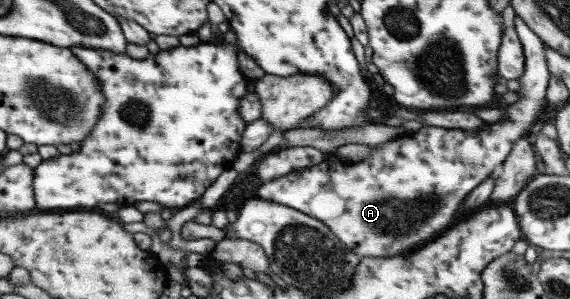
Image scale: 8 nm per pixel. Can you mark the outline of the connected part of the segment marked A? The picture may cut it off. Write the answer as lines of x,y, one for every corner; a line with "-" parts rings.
515,16
513,23
523,48
524,66
522,74
517,78
520,84
517,91
519,98
501,110
505,118
503,121
486,123
475,132
422,126
418,132
408,132
390,142
371,146
368,156
360,162
343,161
336,154
327,154
324,164
318,163
307,169
292,171
262,184
257,188
258,194
255,197
284,205
286,208
294,208
306,215
310,214
358,256
390,258
412,253
418,246
422,247
424,242
449,228
455,220
457,209
470,191
491,174
497,173
512,145
518,139
528,137
528,128
543,107
550,75
546,66
543,41
520,18

